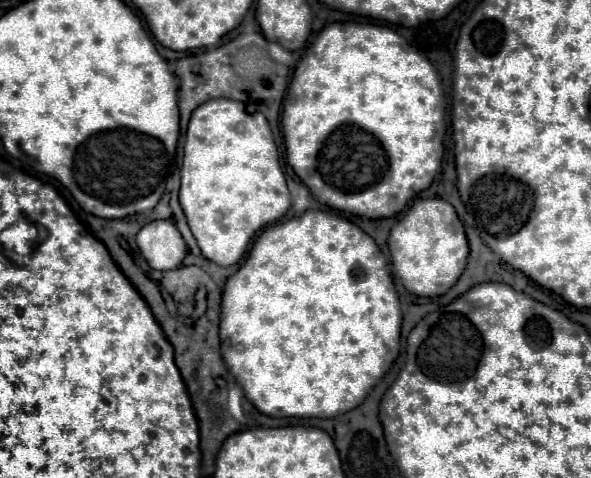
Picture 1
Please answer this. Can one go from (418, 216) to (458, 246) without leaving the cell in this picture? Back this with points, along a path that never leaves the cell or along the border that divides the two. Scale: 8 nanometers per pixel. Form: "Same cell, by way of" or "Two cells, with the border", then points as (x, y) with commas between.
Same cell, by way of (433, 222)

